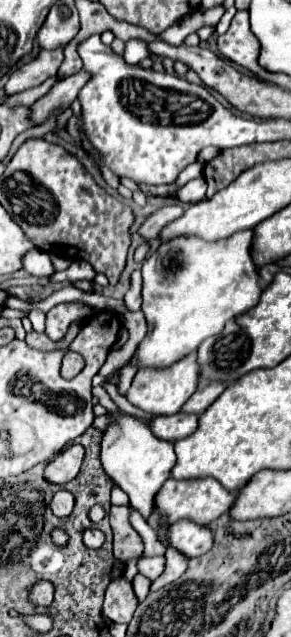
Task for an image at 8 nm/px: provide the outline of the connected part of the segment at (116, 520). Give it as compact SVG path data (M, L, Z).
M112 506L110 510L110 526L114 532L114 556L122 562L136 558L144 550L144 542L140 534L130 524L130 508Z

